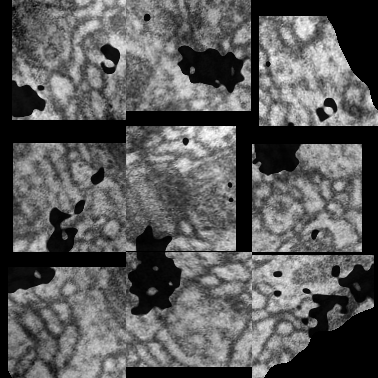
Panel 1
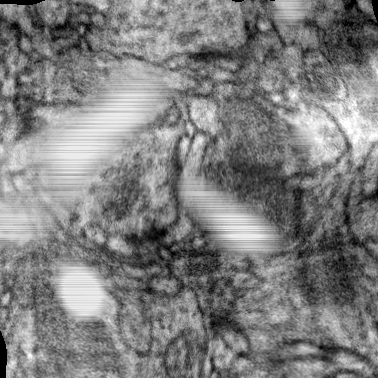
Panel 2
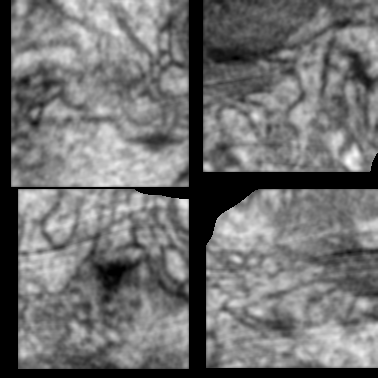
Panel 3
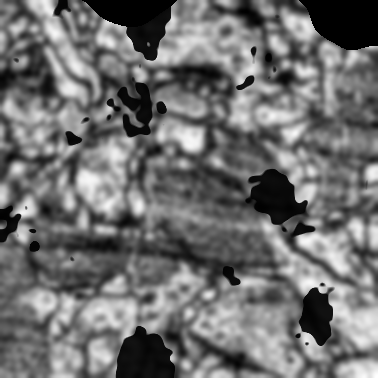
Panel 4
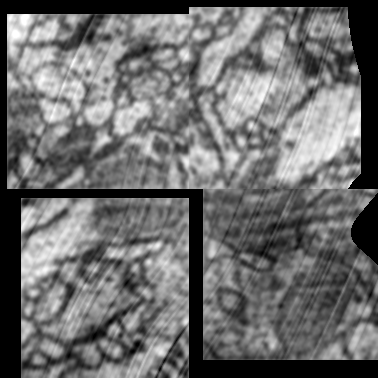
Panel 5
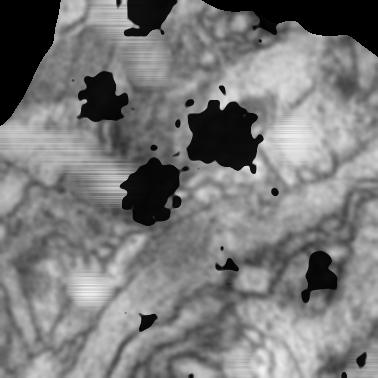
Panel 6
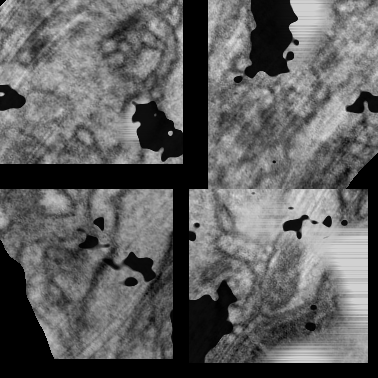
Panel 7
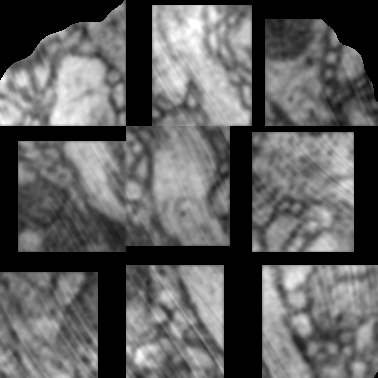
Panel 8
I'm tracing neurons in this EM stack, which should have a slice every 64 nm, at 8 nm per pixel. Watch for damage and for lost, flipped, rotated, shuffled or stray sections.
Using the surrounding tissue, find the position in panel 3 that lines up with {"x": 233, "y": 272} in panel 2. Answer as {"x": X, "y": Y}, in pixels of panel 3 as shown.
{"x": 88, "y": 336}

